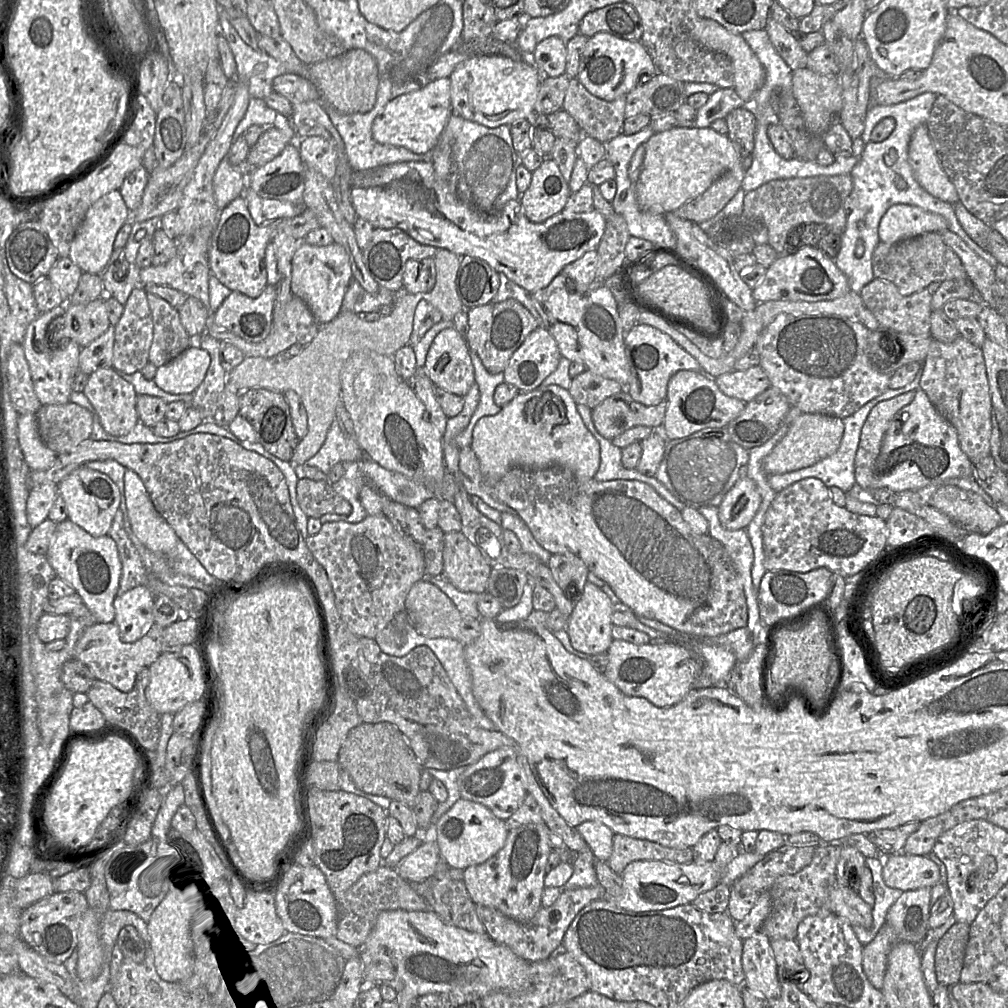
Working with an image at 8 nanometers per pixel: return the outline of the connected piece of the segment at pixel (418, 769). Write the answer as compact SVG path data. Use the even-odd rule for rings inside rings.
M360 723L350 730L342 743L337 762L360 790L414 807L420 793L419 782L423 768L395 725Z

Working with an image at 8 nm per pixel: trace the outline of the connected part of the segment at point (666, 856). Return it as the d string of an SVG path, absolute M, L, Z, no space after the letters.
M615 833L608 866L617 874L621 874L630 862L637 860L690 863L693 861L693 851L690 847L675 849L650 840Z

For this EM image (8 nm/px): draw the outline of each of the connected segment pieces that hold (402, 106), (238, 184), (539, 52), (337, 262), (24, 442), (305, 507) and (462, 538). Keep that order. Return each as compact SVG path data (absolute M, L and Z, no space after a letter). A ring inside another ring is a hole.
M439 78L418 91L389 101L373 121L372 137L383 145L403 147L419 155L429 155L451 115L450 79Z
M227 156L220 162L214 178L213 193L218 208L223 209L235 198L242 196L246 189L246 176L233 166Z
M551 36L539 42L531 62L541 72L542 77L558 77L566 72L566 43L558 36Z
M302 241L292 259L291 291L301 298L319 324L326 324L341 312L347 288L353 279L349 257L336 243L314 246Z
M35 414L19 415L18 439L30 471L44 471L56 461L57 455L41 440Z
M299 479L296 497L301 510L308 517L320 518L329 513L349 515L352 511L351 504L334 491L328 479Z
M462 532L444 534L443 576L457 589L485 592L492 569Z

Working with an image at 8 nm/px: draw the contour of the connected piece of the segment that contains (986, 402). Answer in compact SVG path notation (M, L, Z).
M962 336L951 343L932 341L927 356L922 362L919 389L927 394L939 414L956 429L960 448L972 463L990 456L992 402L985 361L980 347L975 346Z

